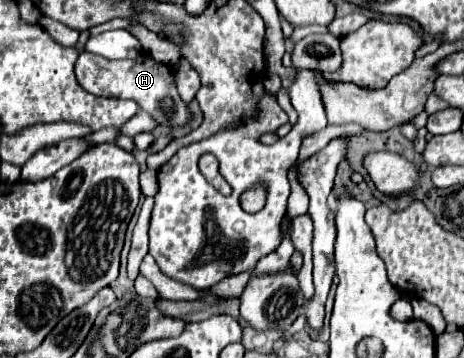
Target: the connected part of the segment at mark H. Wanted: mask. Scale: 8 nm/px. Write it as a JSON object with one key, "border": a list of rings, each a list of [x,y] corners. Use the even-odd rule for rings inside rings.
{"border":[[[81,51],[75,63],[75,75],[79,85],[83,85],[93,95],[133,99],[159,125],[185,125],[191,119],[189,107],[181,101],[177,93],[173,67],[157,63],[147,51],[143,51],[135,59],[115,59],[115,61],[109,61],[101,55],[93,55],[89,51]]]}

